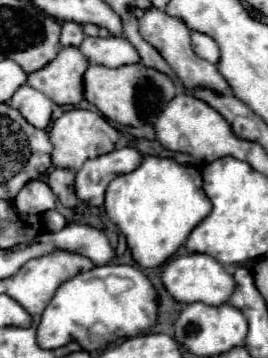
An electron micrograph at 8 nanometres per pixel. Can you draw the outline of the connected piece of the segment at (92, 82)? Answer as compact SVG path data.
M142 62L120 68L106 68L100 64L90 64L84 74L84 98L94 104L108 120L122 126L144 126L154 124L154 118L164 110L164 106L178 94L178 86L170 76L146 68Z

